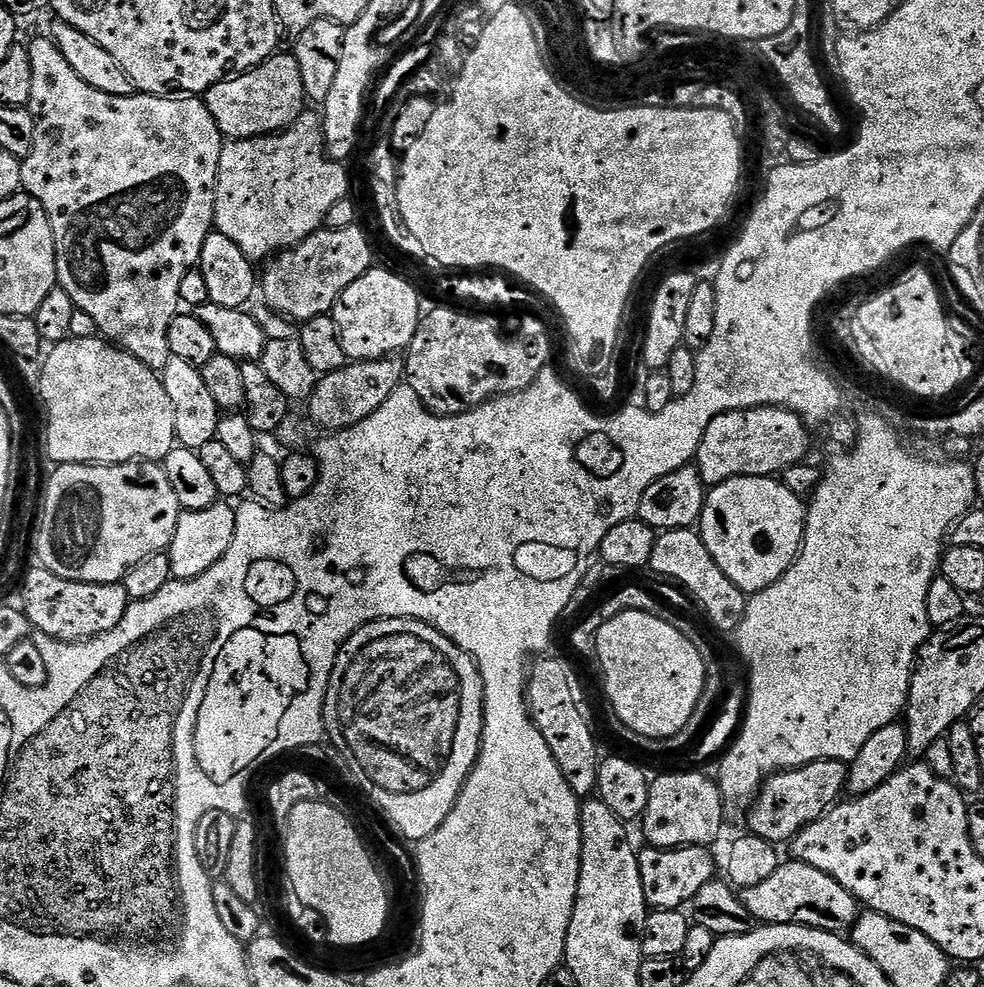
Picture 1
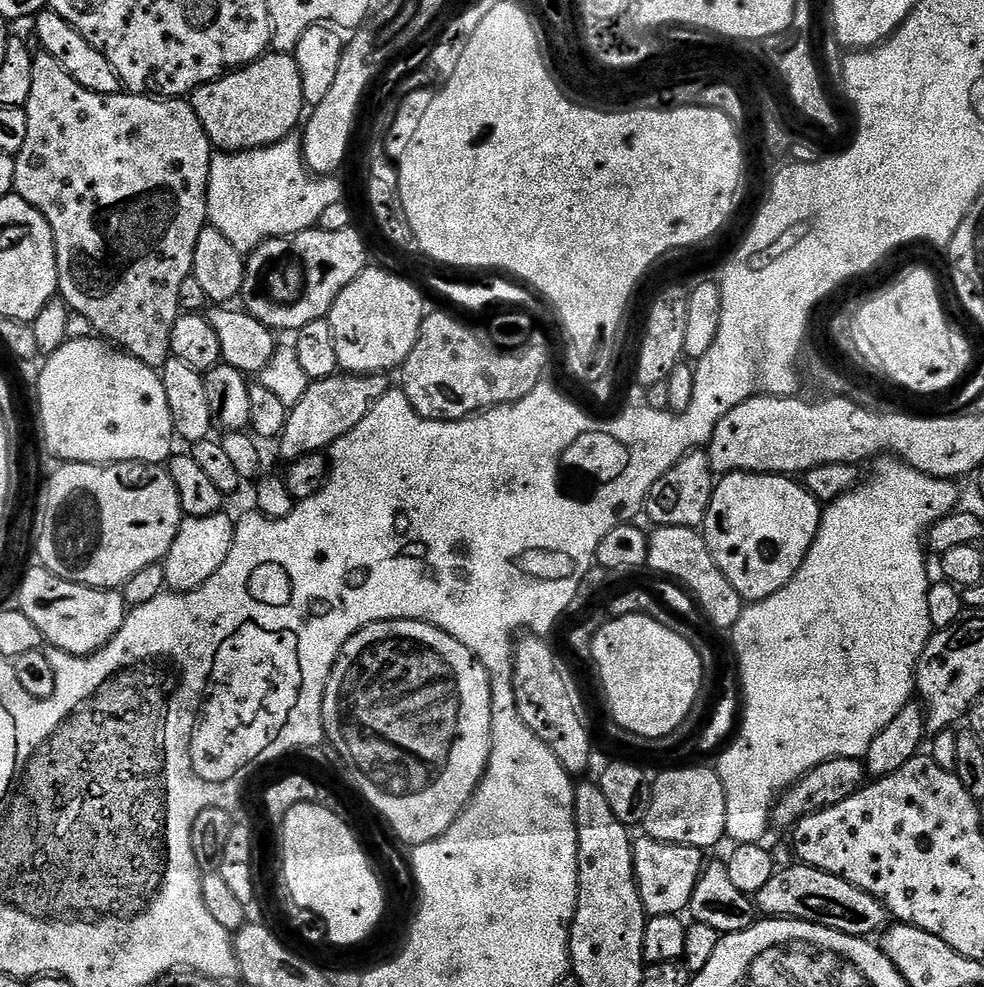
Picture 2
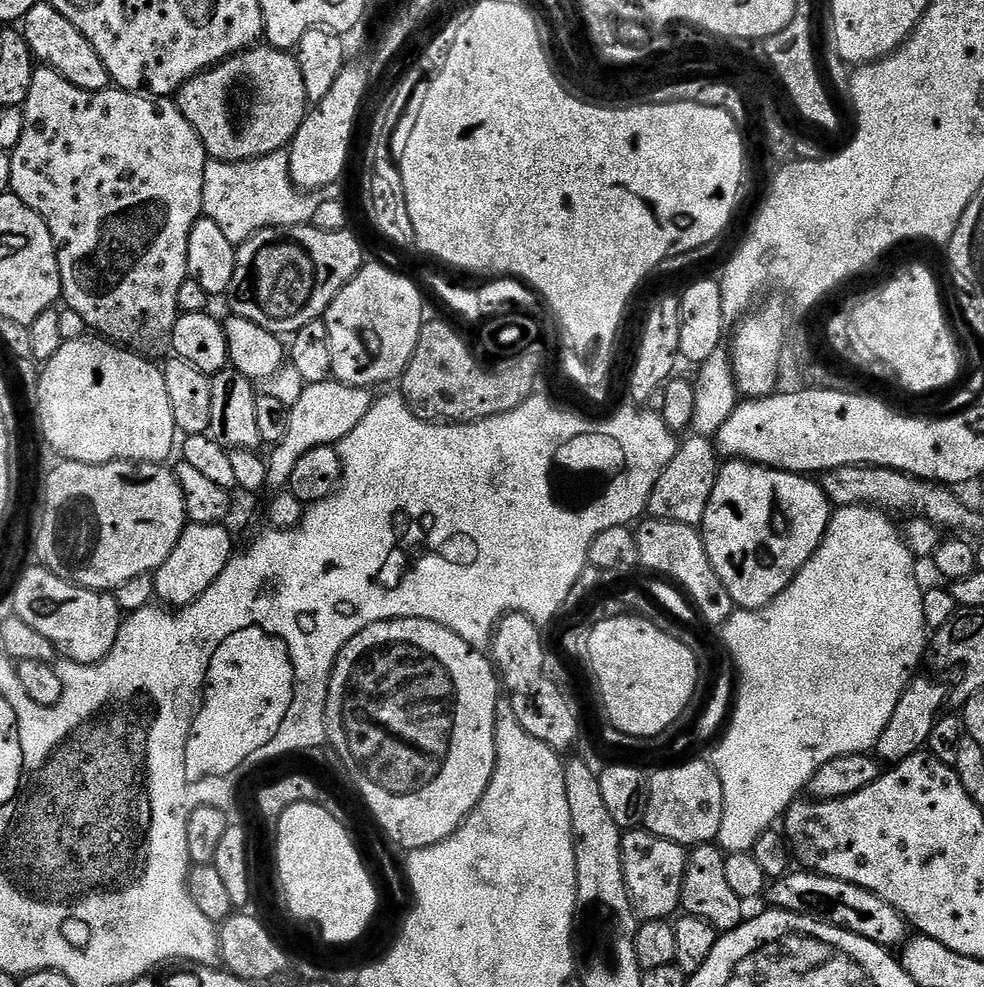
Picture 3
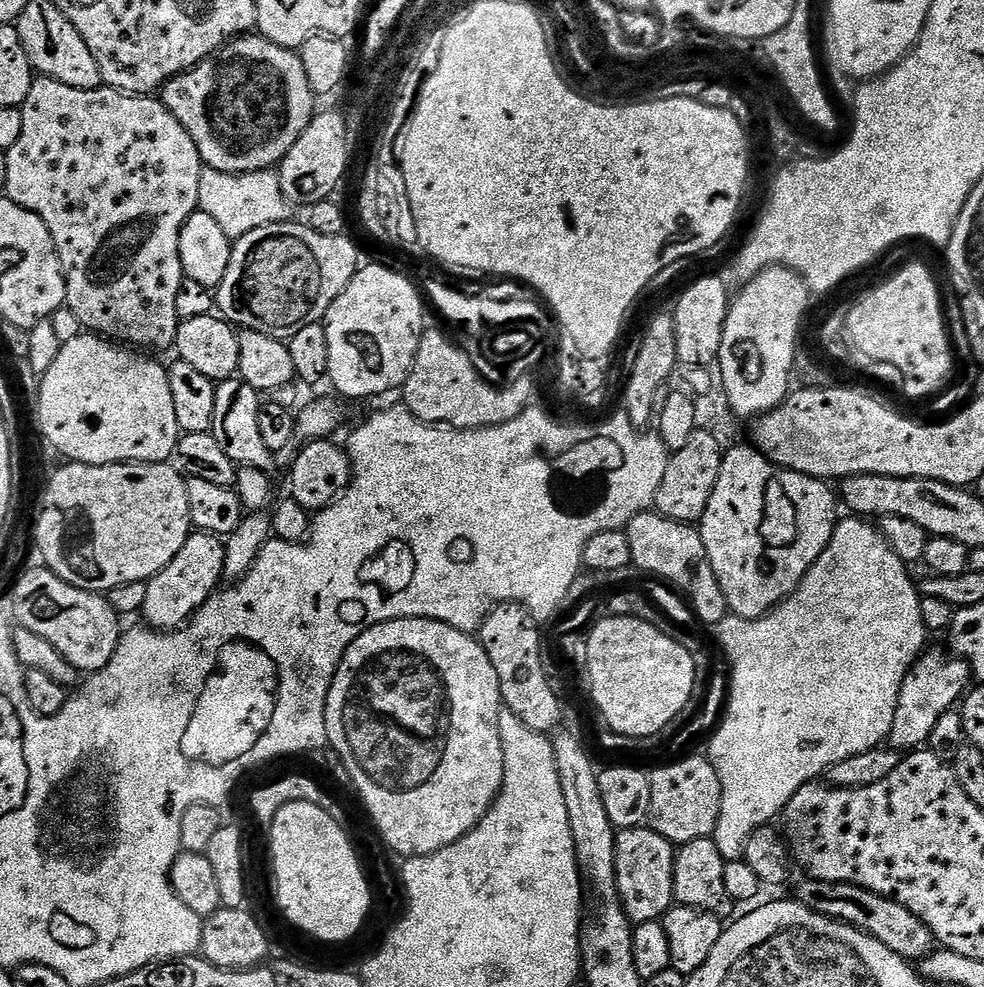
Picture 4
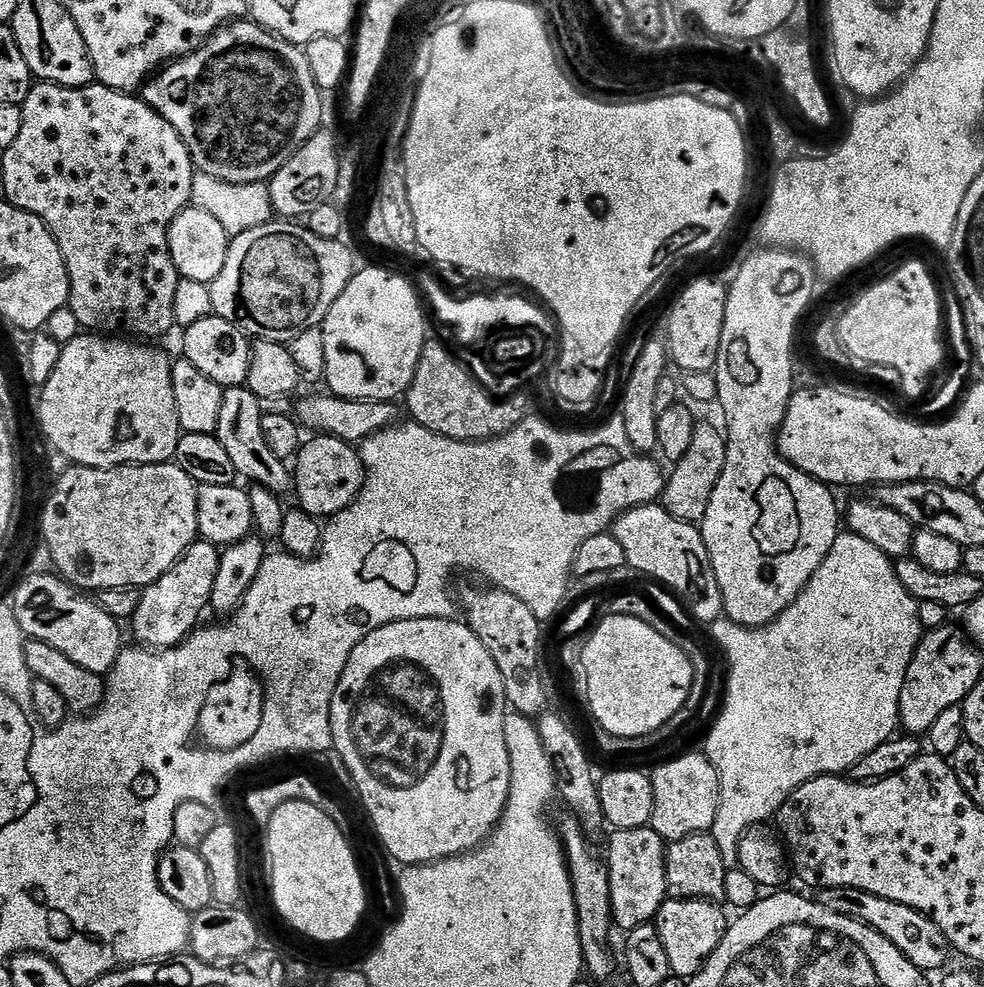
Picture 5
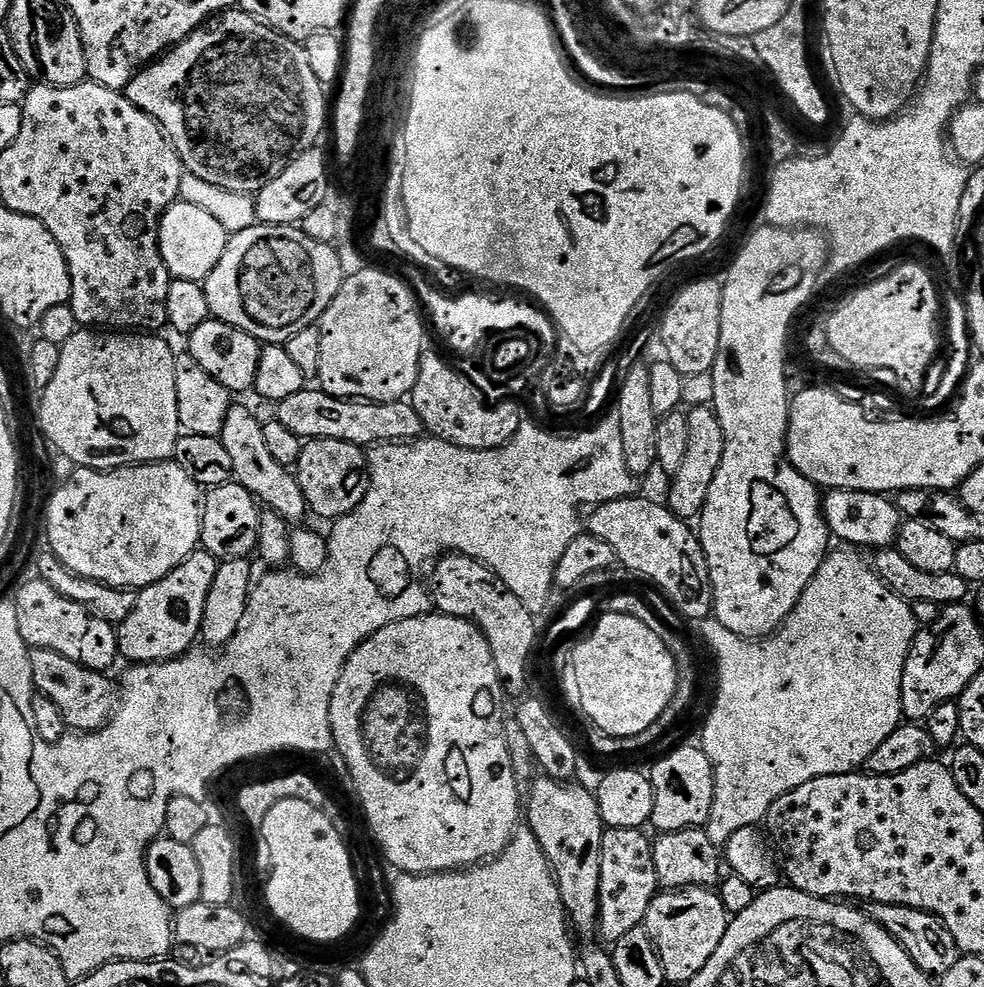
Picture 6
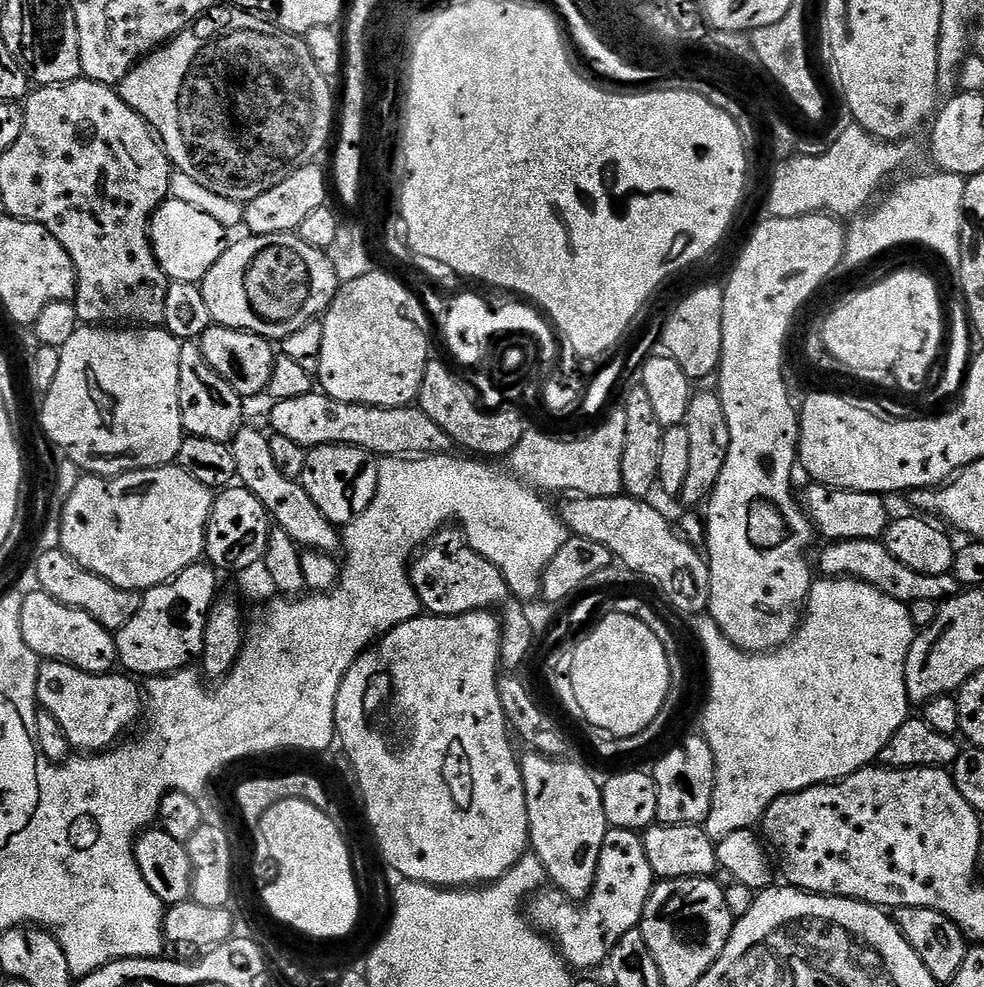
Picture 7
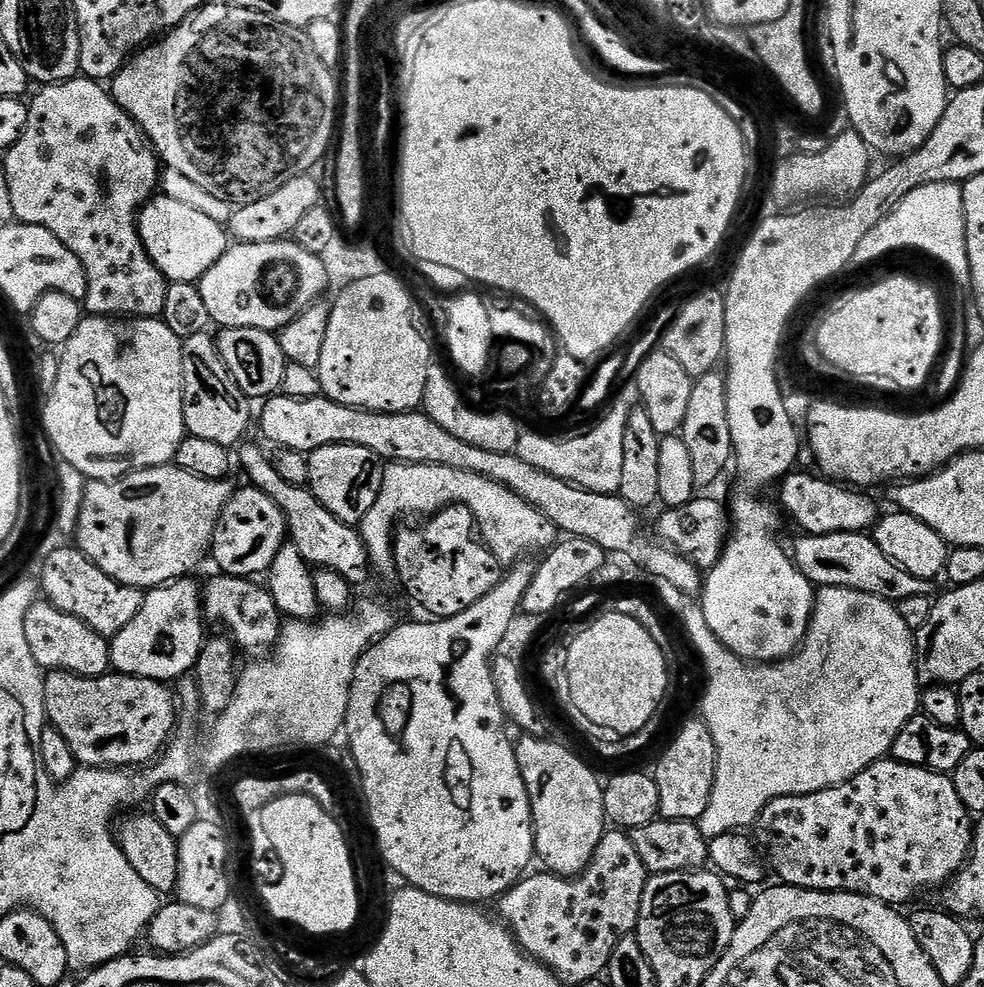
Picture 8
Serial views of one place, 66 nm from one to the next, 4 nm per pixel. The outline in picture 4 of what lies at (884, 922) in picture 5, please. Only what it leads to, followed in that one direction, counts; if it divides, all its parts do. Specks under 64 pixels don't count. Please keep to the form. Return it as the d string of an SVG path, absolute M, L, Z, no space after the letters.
M805 879L803 883L804 885L794 892L795 899L800 900L802 906L810 906L812 912L849 924L878 938L878 942L890 946L890 950L894 950L894 954L898 954L903 960L919 962L933 951L934 941L930 926L926 926L922 918L910 914L910 910L906 910L906 906L896 900L887 900L885 896L879 896L853 884L835 884L810 879Z

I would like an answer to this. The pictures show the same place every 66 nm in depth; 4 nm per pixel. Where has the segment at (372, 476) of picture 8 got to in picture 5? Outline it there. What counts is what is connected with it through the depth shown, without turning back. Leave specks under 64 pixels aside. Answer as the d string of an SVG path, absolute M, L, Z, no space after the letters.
M316 434L311 438L313 440L305 439L301 443L300 451L294 457L294 465L296 464L296 468L294 467L295 503L306 514L317 518L331 518L350 507L358 498L360 491L364 489L364 463L359 451L349 441L323 434Z

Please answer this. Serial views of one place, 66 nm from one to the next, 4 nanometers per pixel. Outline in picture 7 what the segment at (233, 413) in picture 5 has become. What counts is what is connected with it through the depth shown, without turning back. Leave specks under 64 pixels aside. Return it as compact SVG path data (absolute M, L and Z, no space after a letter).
M241 426L230 441L239 483L248 488L250 494L254 494L258 502L262 502L262 506L266 506L273 525L286 530L286 534L290 534L290 538L294 538L294 542L301 549L313 548L319 552L335 553L342 544L337 525L331 524L326 514L322 514L322 510L314 506L314 498L306 494L299 479L282 474L282 470L278 470L273 456L270 455L268 436L256 428L248 427Z

